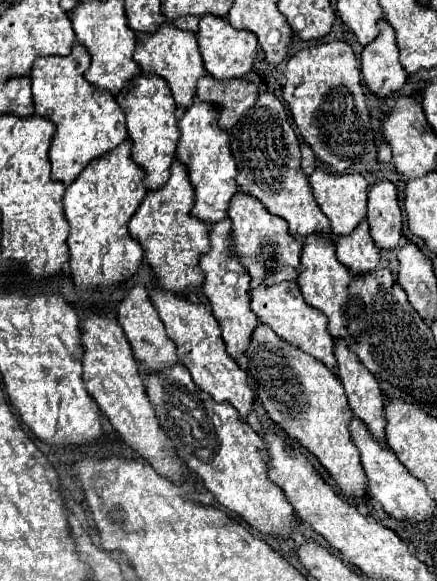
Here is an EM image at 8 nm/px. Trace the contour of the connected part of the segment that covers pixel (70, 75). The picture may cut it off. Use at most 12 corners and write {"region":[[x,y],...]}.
{"region":[[88,51],[38,57],[36,115],[56,125],[66,187],[128,139],[124,111],[84,79]]}

